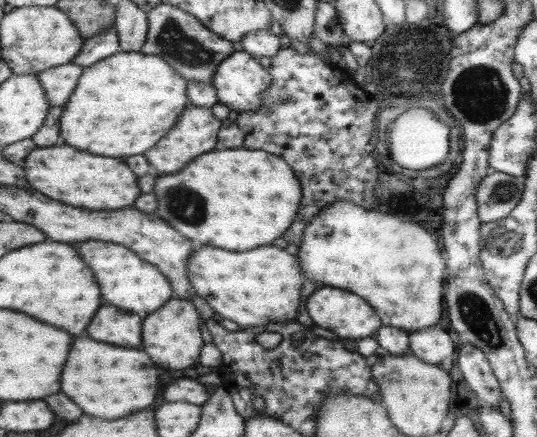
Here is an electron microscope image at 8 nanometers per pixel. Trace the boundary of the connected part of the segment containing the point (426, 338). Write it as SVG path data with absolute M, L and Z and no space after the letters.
M437 326L409 333L410 352L418 360L437 365L444 372L450 373L454 368L455 346L449 334Z

